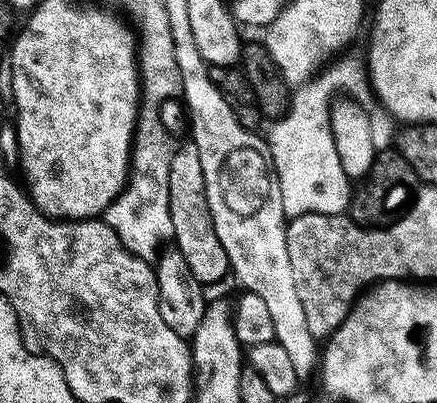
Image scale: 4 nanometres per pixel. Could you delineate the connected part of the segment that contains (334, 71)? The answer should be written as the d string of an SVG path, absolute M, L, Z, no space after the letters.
M346 56L332 59L322 71L306 80L304 84L298 85L290 97L287 111L272 123L275 125L268 132L265 132L266 144L271 154L277 182L280 184L282 205L287 218L305 214L341 216L351 207L353 182L347 177L345 170L341 170L341 158L337 158L337 146L331 133L331 106L340 94L351 94L347 92L359 92L365 88L368 78L364 61Z

